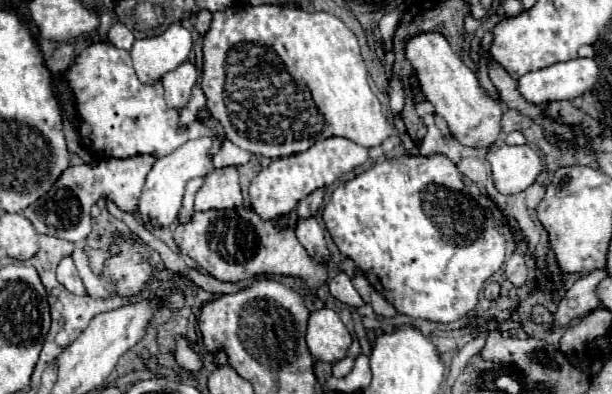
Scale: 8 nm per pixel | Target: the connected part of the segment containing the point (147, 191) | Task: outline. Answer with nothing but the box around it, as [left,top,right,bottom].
[137,138,213,228]

